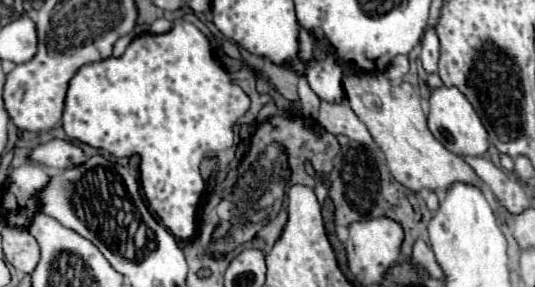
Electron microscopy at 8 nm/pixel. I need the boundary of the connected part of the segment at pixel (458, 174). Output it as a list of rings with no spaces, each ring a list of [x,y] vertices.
[[[349,71],[343,77],[345,101],[355,111],[355,115],[367,125],[379,149],[385,153],[391,175],[405,185],[407,189],[419,193],[429,189],[433,193],[449,191],[453,183],[465,183],[473,187],[483,187],[477,173],[465,163],[465,159],[447,151],[429,131],[427,117],[423,115],[419,93],[409,83],[399,83],[397,87],[391,81],[377,73],[365,75],[361,71]]]

